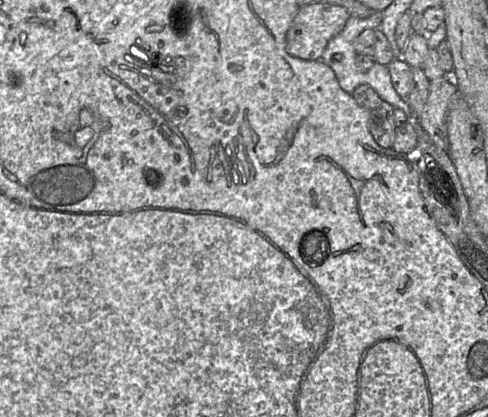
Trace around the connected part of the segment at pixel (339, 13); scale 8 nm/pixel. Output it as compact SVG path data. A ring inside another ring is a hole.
M329 3L299 7L287 32L287 52L302 60L320 60L328 43L344 29L350 16L346 8Z

